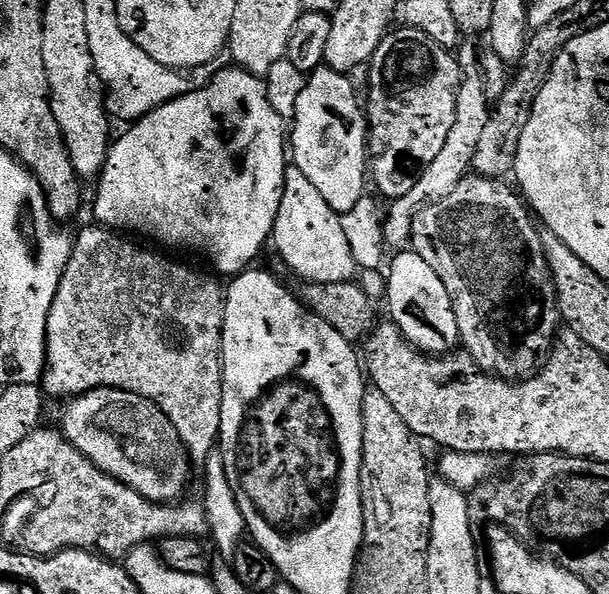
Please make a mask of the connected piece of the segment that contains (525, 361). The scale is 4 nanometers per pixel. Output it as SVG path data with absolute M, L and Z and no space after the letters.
M464 176L446 198L416 210L410 249L426 259L426 263L434 267L438 279L446 283L458 319L463 352L470 354L485 373L519 382L537 372L538 366L547 358L562 318L556 302L554 279L540 239L541 230L521 194L515 188L507 189L504 184L500 179Z

